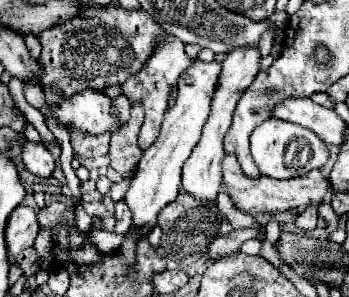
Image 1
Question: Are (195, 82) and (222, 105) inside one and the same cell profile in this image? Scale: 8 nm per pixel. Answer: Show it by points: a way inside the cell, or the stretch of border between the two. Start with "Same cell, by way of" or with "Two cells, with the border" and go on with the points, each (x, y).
Two cells, with the border (181, 173), (186, 159), (190, 157), (194, 147), (200, 141), (204, 125), (210, 116), (211, 104), (218, 88), (222, 64)

